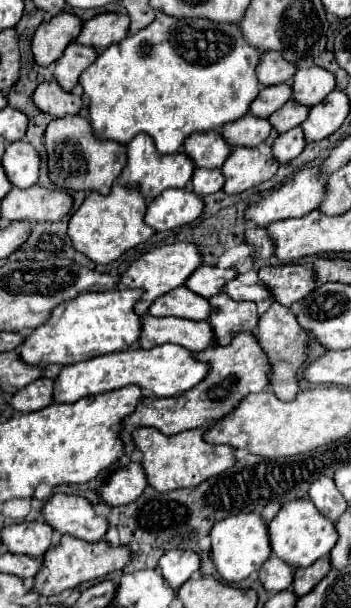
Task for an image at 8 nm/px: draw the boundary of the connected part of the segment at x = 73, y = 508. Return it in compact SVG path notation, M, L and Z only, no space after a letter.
M56 493L42 507L42 519L60 535L96 543L106 535L108 521L98 517L84 497Z

